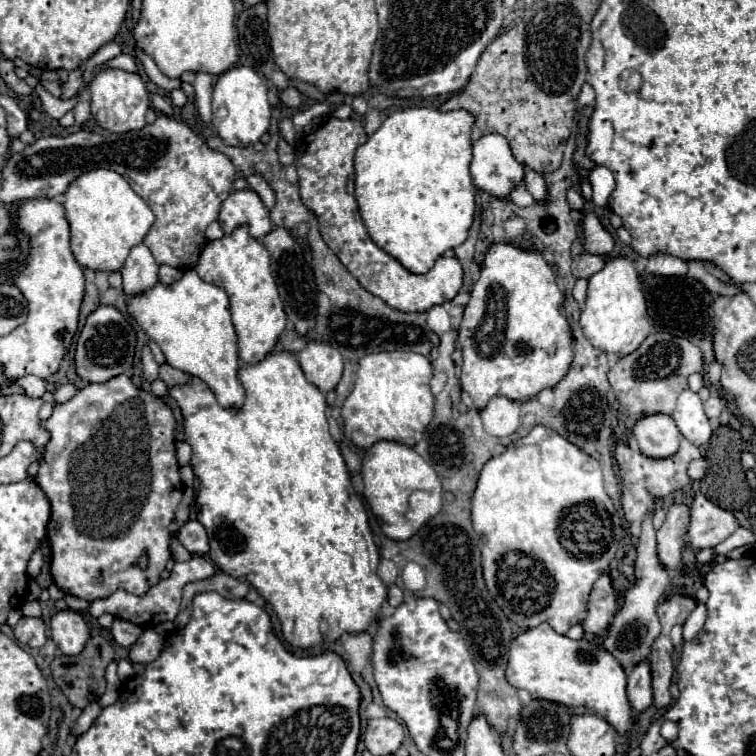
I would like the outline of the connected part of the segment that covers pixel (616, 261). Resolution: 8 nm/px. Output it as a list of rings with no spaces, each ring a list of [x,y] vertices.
[[[619,255],[605,261],[605,267],[591,275],[587,285],[587,299],[585,309],[581,313],[581,327],[585,337],[597,347],[607,353],[627,355],[635,351],[641,341],[649,335],[651,323],[647,313],[645,295],[641,291],[641,279],[635,269],[633,259]]]

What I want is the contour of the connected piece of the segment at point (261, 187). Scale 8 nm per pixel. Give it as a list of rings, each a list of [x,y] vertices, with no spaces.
[[[251,175],[251,177],[247,177],[245,181],[247,181],[247,189],[255,191],[255,193],[261,197],[261,201],[265,203],[265,207],[271,209],[273,203],[275,203],[275,193],[273,193],[273,189],[267,185],[267,181],[265,181],[261,175]]]

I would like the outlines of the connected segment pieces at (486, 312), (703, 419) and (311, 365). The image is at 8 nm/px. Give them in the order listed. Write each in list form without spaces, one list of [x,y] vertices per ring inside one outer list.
[[[493,243],[481,265],[481,275],[471,287],[471,299],[465,307],[459,327],[457,347],[463,353],[461,387],[467,391],[477,409],[483,409],[495,395],[507,399],[527,399],[545,387],[555,387],[573,361],[573,339],[569,323],[561,315],[563,293],[555,283],[553,267],[543,259],[539,249],[523,249],[511,243]]]
[[[685,389],[679,399],[677,399],[677,407],[671,415],[681,431],[681,435],[685,439],[689,439],[693,445],[701,447],[711,439],[711,423],[703,411],[703,403],[699,399],[697,393]]]
[[[309,343],[299,355],[297,361],[309,383],[319,387],[323,393],[335,389],[341,379],[343,361],[339,351],[325,343]]]

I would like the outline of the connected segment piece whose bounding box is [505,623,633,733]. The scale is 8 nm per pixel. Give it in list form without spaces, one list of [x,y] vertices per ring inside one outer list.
[[[549,623],[525,629],[511,641],[505,675],[513,687],[527,689],[533,697],[549,699],[565,707],[589,709],[621,733],[631,727],[633,711],[625,693],[625,671],[619,661],[593,639],[573,641],[555,633]]]

